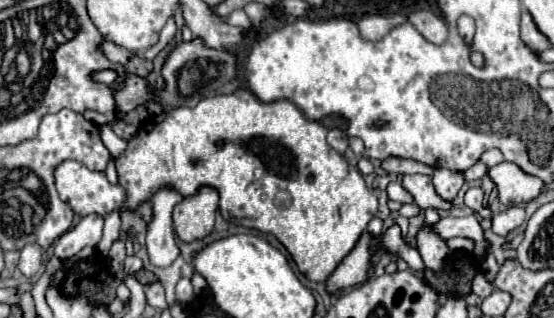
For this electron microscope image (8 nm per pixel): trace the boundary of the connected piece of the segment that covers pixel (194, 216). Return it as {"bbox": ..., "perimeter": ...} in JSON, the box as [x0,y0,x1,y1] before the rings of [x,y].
{"bbox":[173,186,219,242],"perimeter":[[[201,186],[193,196],[183,198],[173,208],[175,234],[185,242],[205,238],[213,230],[217,204],[219,194],[211,186]]]}

